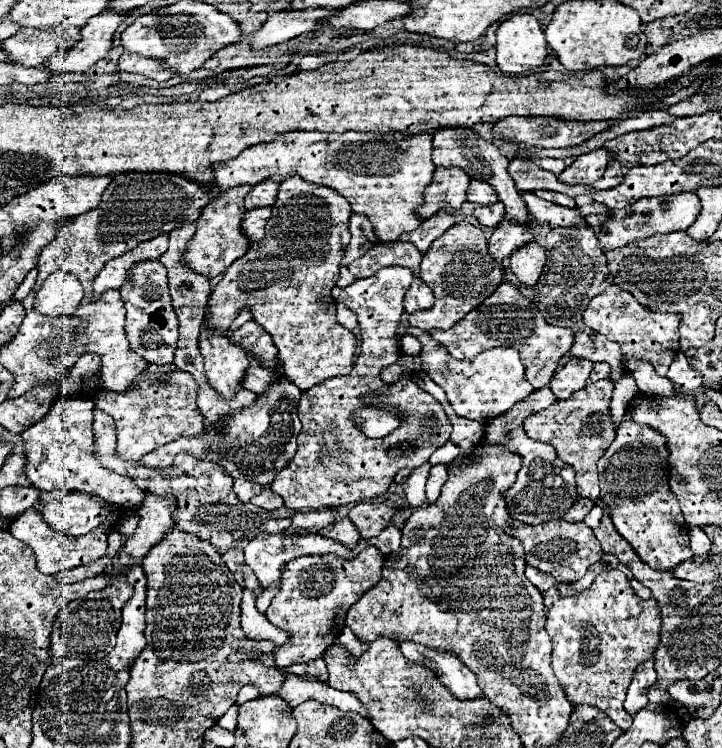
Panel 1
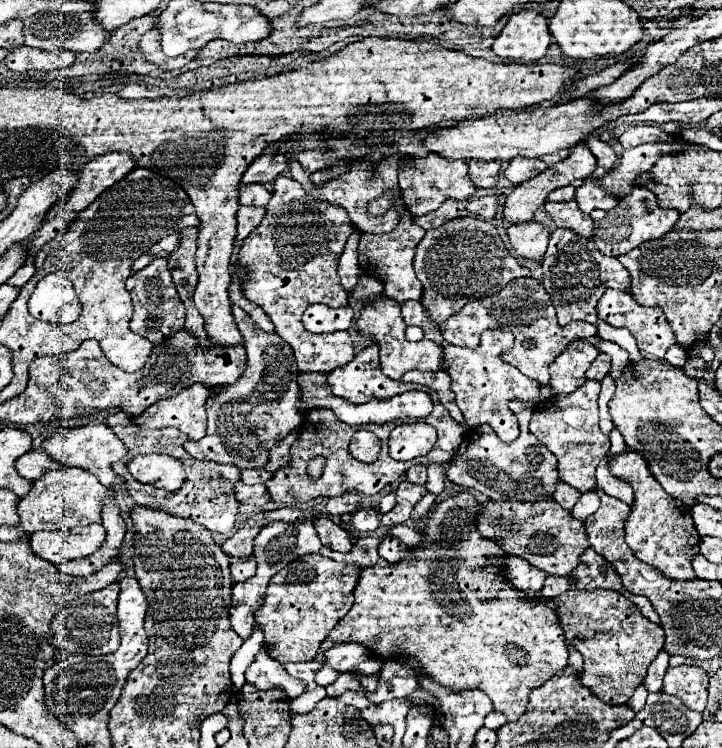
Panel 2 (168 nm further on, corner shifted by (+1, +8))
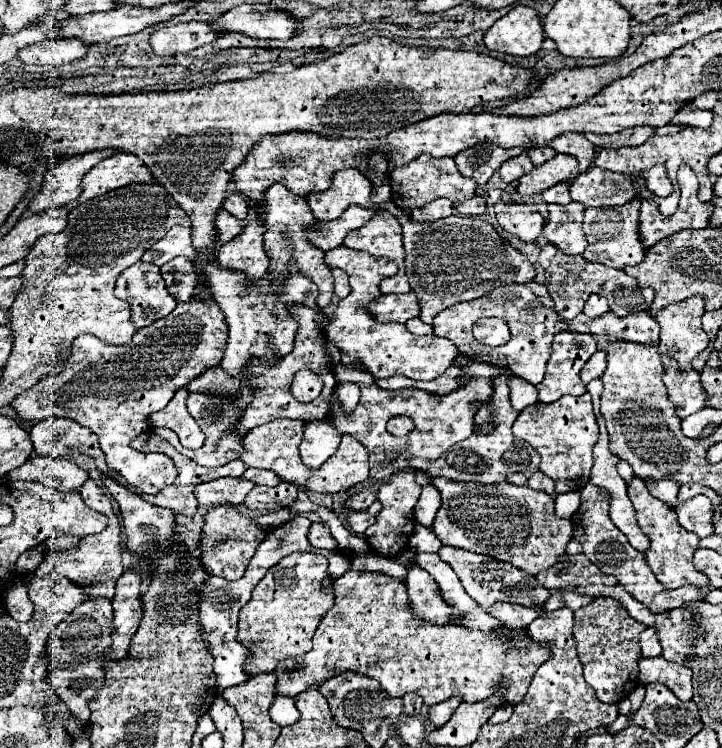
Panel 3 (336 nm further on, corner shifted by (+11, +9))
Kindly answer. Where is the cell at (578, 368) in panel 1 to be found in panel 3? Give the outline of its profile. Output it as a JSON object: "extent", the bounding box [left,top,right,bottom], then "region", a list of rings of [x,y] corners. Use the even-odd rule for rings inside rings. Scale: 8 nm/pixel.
{"extent":[536,332,596,402],"region":[[[558,332],[554,336],[552,344],[552,356],[546,364],[546,374],[544,380],[536,386],[538,388],[538,400],[540,402],[554,402],[562,398],[564,394],[580,396],[586,392],[582,380],[580,380],[580,370],[586,364],[586,360],[596,352],[596,340],[592,334],[578,334],[578,332]]]}

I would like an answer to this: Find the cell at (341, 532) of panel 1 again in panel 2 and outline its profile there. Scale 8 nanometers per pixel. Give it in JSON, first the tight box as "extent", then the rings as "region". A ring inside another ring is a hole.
{"extent":[314,517,352,551],"region":[[[328,517],[316,519],[314,527],[316,527],[318,537],[320,537],[324,547],[330,547],[334,551],[350,551],[352,549],[348,533],[338,523],[334,523],[332,519],[328,519]]]}

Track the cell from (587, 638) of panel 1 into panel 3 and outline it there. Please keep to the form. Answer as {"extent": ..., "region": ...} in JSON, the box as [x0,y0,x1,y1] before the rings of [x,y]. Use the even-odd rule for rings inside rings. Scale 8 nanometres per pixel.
{"extent":[574,598,646,702],"region":[[[596,598],[574,612],[574,638],[578,658],[584,664],[584,678],[596,690],[600,702],[620,702],[638,684],[638,660],[640,644],[638,636],[646,628],[628,616],[626,608],[612,598]]]}

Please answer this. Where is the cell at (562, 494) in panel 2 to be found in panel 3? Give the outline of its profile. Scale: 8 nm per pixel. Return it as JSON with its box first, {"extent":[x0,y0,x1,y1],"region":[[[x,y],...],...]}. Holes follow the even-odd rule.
{"extent":[528,470,556,496],"region":[[[540,470],[532,476],[532,480],[528,480],[528,486],[530,486],[532,490],[542,490],[542,492],[546,492],[546,494],[550,494],[550,496],[554,496],[554,494],[556,494],[556,492],[554,492],[552,478],[544,476]]]}

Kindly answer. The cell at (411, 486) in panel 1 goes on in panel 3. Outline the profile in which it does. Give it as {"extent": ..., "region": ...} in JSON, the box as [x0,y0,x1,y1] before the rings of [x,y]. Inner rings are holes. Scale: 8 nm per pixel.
{"extent":[364,472,420,558],"region":[[[398,472],[388,482],[384,482],[378,490],[378,500],[382,502],[382,510],[376,516],[376,522],[364,532],[366,542],[380,556],[394,558],[398,552],[408,548],[408,536],[414,532],[414,506],[420,498],[420,486],[414,482],[414,472]]]}

